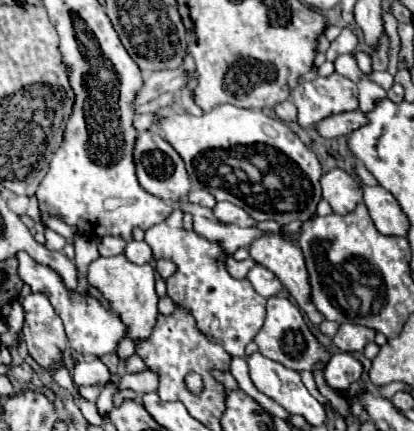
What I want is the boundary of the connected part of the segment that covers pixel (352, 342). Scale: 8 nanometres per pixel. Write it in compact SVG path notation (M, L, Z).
M341 324L339 332L333 336L335 346L341 352L361 352L367 342L373 342L377 332L373 328L361 328L359 324Z

